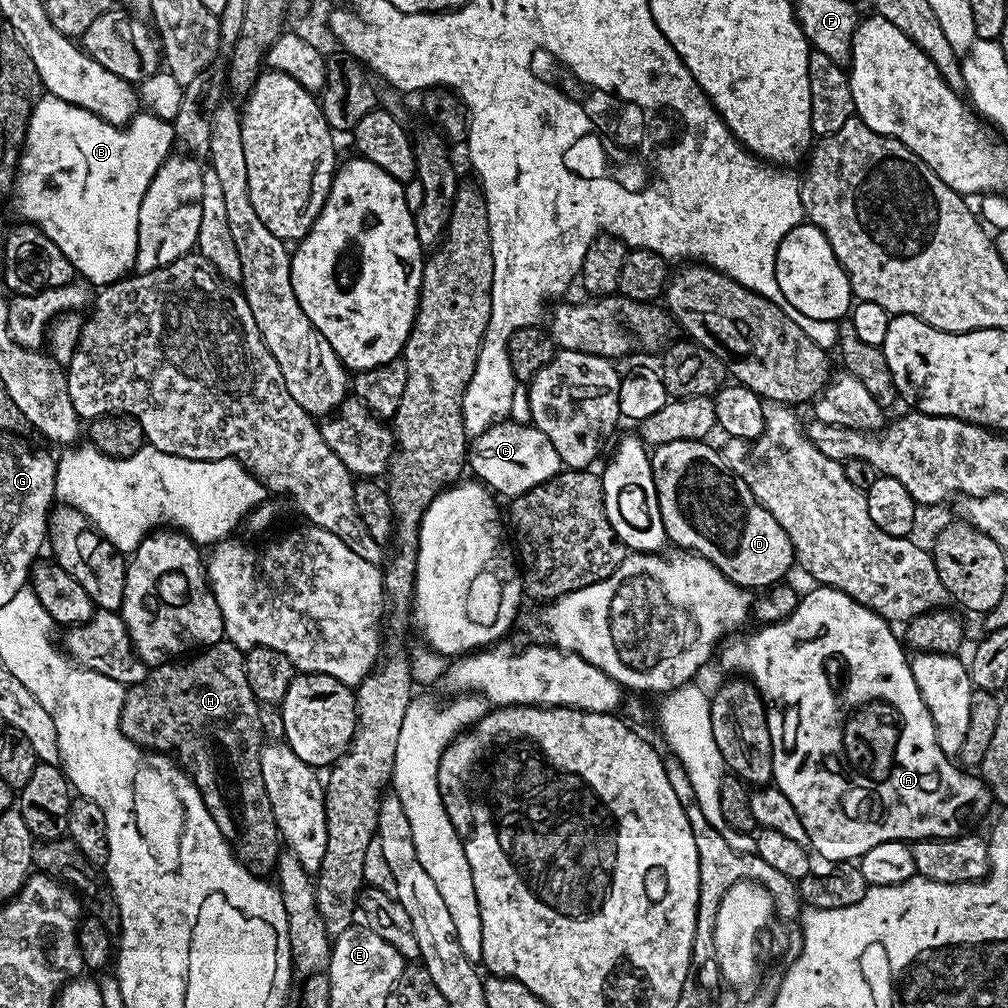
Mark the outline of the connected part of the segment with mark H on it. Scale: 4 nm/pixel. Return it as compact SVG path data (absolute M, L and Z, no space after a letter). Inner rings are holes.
M225 638L187 658L155 665L142 683L125 691L120 729L145 750L176 751L175 763L202 794L233 852L257 869L275 865L282 844L262 782L258 701L246 678L241 648Z

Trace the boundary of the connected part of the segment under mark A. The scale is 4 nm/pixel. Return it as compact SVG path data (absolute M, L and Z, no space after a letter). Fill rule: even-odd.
M816 586L813 589L813 592L805 591L801 595L798 606L794 614L790 614L790 618L777 624L757 627L757 632L752 632L741 640L729 639L718 652L718 660L720 656L720 664L728 674L750 678L760 692L760 697L764 699L772 739L772 780L780 793L790 798L790 806L798 810L798 818L802 818L802 826L808 835L811 851L824 860L836 860L832 862L856 862L862 854L866 854L866 850L871 850L882 842L945 840L971 829L968 827L975 820L982 819L987 814L988 807L993 807L992 793L979 775L957 766L938 746L930 710L926 710L926 702L922 702L922 694L918 694L918 682L914 682L910 656L901 637L899 640L892 633L893 625L889 621L881 618L874 610L854 602L854 598L850 598L842 590L823 586Z

